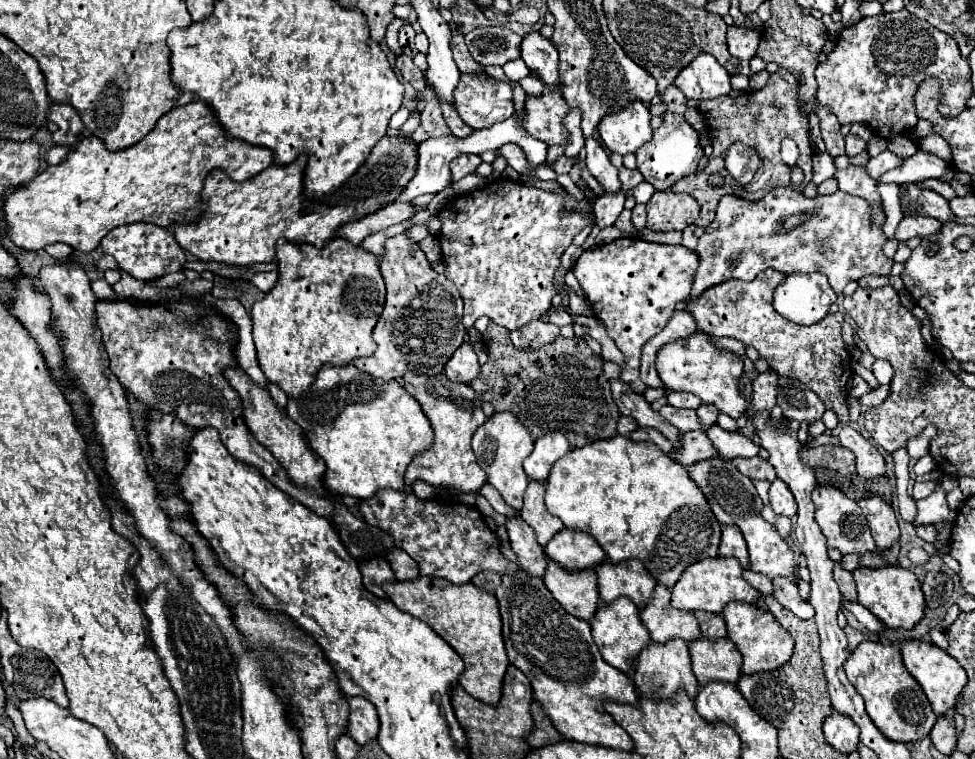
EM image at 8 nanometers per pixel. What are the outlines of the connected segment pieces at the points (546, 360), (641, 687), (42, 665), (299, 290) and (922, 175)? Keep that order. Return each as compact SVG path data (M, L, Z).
M488 324L486 332L482 334L482 340L488 350L488 362L482 366L480 376L470 386L474 388L478 398L490 402L496 412L512 412L514 416L518 416L534 440L550 432L562 432L570 440L572 448L582 448L590 442L612 438L618 434L616 422L620 418L620 412L612 400L610 382L602 374L604 360L594 356L584 340L578 340L578 338L566 340L558 336L552 344L560 344L560 346L548 344L546 350L540 348L534 352L524 352L514 348L514 344L510 342L508 330L498 324Z
M668 640L668 644L648 644L644 652L640 652L638 662L636 662L636 672L634 672L634 684L638 692L644 696L658 696L658 698L672 698L674 690L684 688L690 698L696 696L698 690L698 680L692 674L690 668L690 652L688 644L684 640Z
M22 650L12 656L14 692L20 700L48 698L68 708L68 696L52 660L40 650Z
M334 238L326 244L326 248L278 240L276 260L278 282L252 308L252 336L260 368L266 378L278 384L288 396L298 398L314 382L314 374L320 366L346 366L354 358L370 356L376 350L376 342L372 340L372 328L376 326L378 316L384 308L386 290L378 260L370 252L364 252L364 248L350 244L346 238Z
M918 150L914 156L904 160L900 168L894 168L877 179L877 183L918 183L926 178L940 178L948 170L948 162L942 158Z

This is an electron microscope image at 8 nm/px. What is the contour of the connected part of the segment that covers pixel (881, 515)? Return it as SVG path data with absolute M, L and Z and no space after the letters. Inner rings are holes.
M868 496L868 498L862 498L858 506L862 508L870 524L870 530L878 548L890 548L892 542L900 540L898 522L890 504L886 504L880 496Z

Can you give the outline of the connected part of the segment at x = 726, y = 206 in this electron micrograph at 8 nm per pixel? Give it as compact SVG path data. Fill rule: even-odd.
M774 188L760 202L746 202L738 196L724 196L716 208L714 222L706 228L706 232L698 238L696 256L700 260L700 268L696 268L696 276L692 278L692 296L696 300L704 290L722 284L730 278L738 280L754 280L766 268L774 268L782 274L792 272L822 272L828 276L828 282L836 294L842 294L848 282L856 282L862 276L888 276L892 268L892 260L884 256L882 246L886 244L886 236L882 226L876 228L872 224L870 204L856 196L848 196L846 192L836 192L830 196L814 196L806 198L794 188Z

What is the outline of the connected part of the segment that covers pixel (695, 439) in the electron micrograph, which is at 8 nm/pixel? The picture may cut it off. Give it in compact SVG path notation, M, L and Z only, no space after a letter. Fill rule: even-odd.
M698 430L682 432L682 446L678 448L678 452L674 452L676 462L680 462L686 468L702 460L712 460L718 456L720 454L716 452L716 448L712 448L712 442L708 440L706 432L698 432Z

